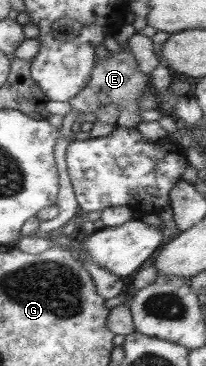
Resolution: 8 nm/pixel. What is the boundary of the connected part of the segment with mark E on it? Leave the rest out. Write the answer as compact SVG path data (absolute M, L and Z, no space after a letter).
M121 49L118 52L109 52L108 57L95 56L93 70L89 72L89 82L68 100L68 103L73 110L79 110L81 114L87 112L95 114L95 111L103 105L115 105L119 109L116 124L125 128L135 127L141 122L142 111L137 105L137 100L143 91L146 88L149 90L151 86L149 74L137 70L137 60L133 54Z

